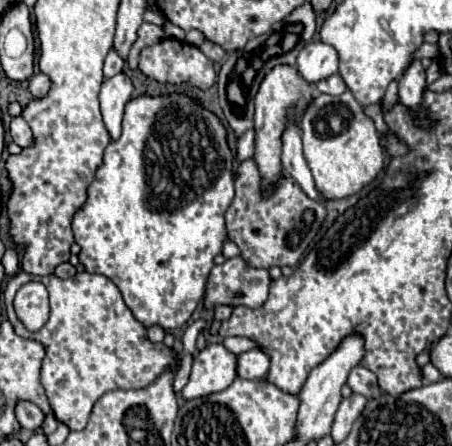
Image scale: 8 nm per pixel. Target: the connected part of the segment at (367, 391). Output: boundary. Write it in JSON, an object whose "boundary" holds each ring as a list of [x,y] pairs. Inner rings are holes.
{"boundary":[[[356,366],[356,368],[350,370],[348,386],[352,388],[352,392],[358,392],[366,398],[378,398],[380,396],[380,388],[378,388],[374,372],[370,372],[364,366]]]}

